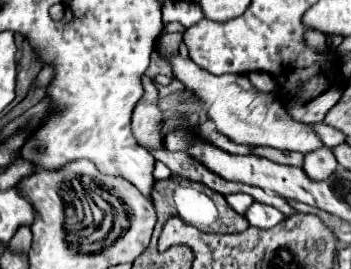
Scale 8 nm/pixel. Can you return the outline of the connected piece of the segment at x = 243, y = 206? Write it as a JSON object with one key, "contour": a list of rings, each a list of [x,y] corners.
{"contour":[[[230,194],[230,196],[226,196],[226,200],[228,200],[230,208],[240,214],[244,214],[248,210],[248,206],[254,202],[248,194]]]}

